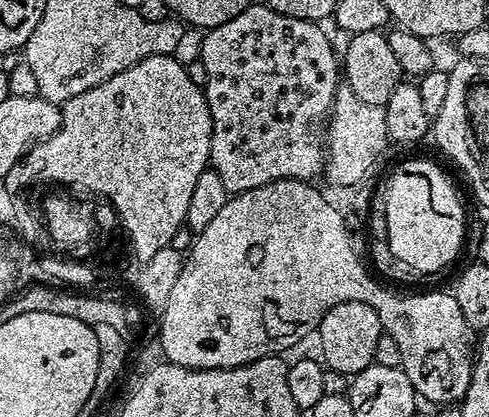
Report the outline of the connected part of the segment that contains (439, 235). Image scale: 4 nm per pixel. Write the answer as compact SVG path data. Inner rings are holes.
M402 161L384 188L389 256L418 273L438 273L448 268L464 249L468 232L466 209L449 175L430 161Z

